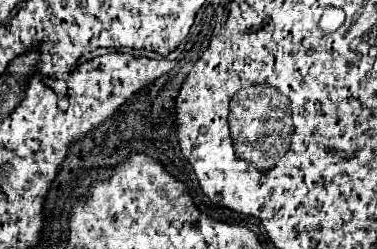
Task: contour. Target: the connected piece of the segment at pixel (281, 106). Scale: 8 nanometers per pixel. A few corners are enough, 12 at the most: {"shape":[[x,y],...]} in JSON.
{"shape":[[275,88],[230,102],[236,154],[272,168],[290,146],[292,110]]}

